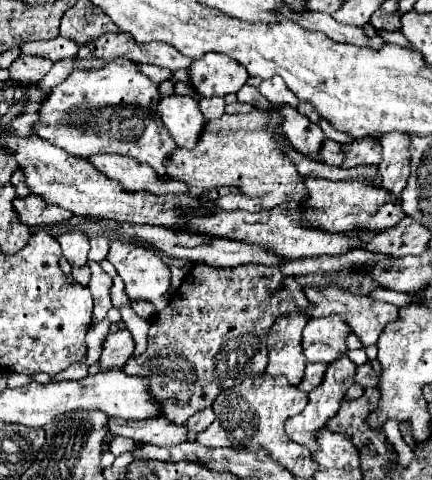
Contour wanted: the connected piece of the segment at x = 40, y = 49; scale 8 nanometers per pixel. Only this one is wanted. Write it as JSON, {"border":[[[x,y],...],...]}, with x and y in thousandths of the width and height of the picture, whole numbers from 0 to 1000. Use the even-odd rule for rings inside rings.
{"border":[[[125,79],[111,88],[60,88],[46,96],[46,113],[65,113],[65,117],[102,117],[120,129],[148,125],[148,121],[167,121],[181,108],[181,92],[157,83],[157,79]]]}

